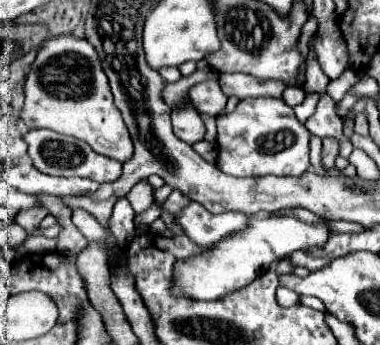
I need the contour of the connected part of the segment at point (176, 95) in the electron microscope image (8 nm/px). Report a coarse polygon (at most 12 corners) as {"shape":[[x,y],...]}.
{"shape":[[214,68],[196,70],[188,78],[166,84],[162,100],[170,108],[192,106],[188,90],[218,76]]}

